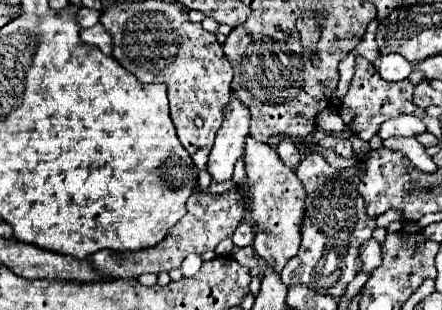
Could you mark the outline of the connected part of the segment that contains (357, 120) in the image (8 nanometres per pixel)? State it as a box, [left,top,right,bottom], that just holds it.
[339,56,425,142]

